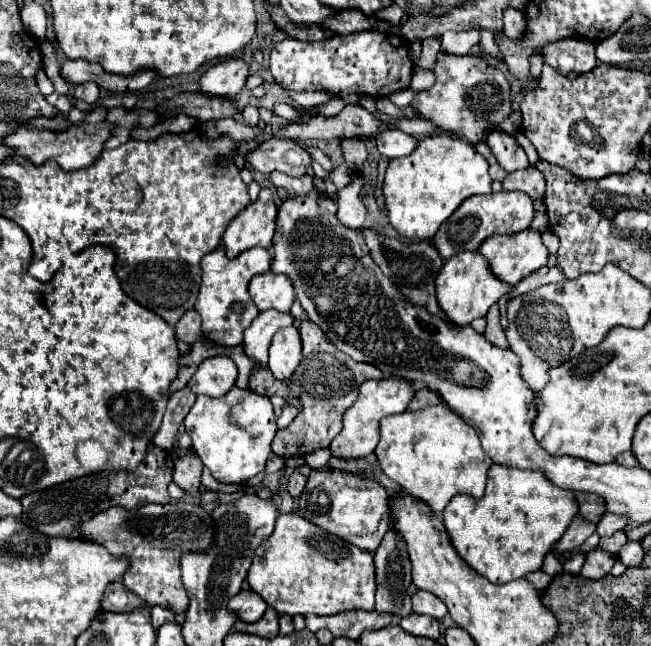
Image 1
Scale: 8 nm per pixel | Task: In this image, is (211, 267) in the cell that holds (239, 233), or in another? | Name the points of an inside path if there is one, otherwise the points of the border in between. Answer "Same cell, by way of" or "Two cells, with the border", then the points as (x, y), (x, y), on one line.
Two cells, with the border (221, 244), (224, 244), (224, 247), (226, 247), (226, 255), (230, 259), (254, 247), (263, 247), (264, 249), (271, 250)

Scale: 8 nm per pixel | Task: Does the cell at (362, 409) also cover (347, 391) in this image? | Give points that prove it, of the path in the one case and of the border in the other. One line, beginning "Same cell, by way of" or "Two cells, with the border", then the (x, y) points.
Two cells, with the border (329, 447), (332, 439), (342, 430), (342, 419), (346, 409), (349, 409), (357, 401), (359, 388), (367, 380), (382, 380), (386, 377)

